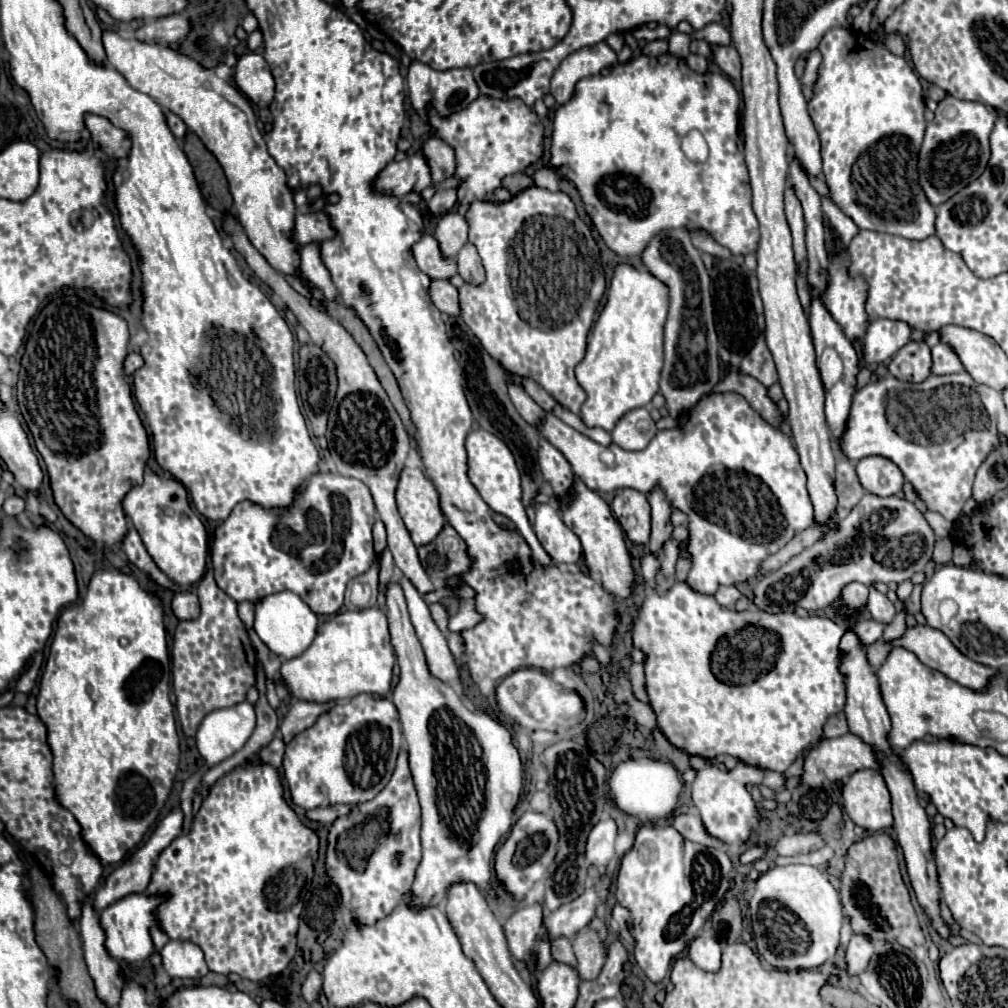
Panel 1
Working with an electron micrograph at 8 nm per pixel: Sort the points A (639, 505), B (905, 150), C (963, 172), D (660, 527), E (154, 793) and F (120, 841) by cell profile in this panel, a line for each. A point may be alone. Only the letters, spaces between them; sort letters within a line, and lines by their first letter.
A
B
C
D
E F

